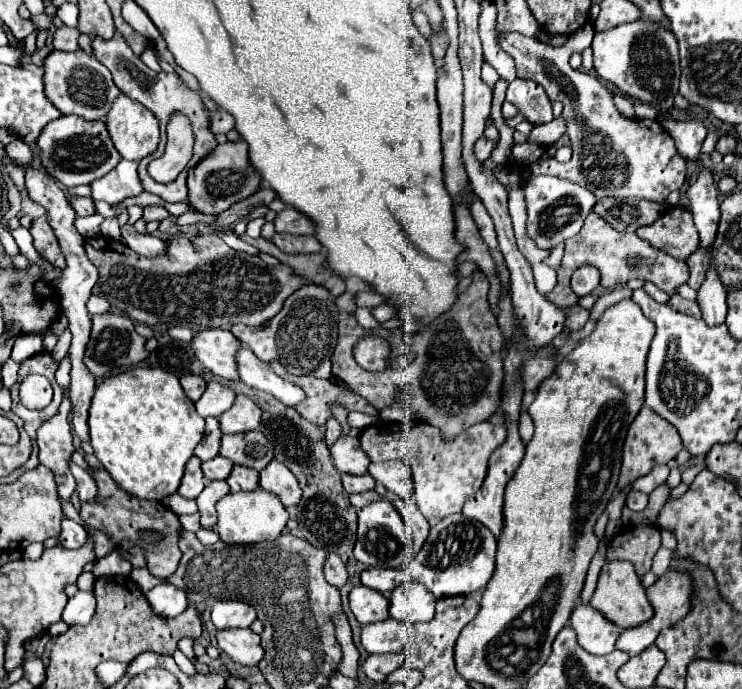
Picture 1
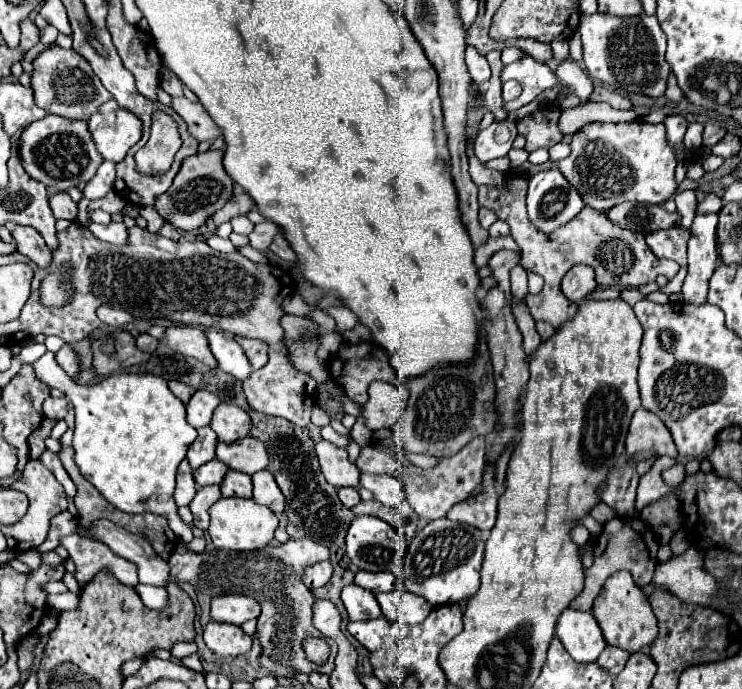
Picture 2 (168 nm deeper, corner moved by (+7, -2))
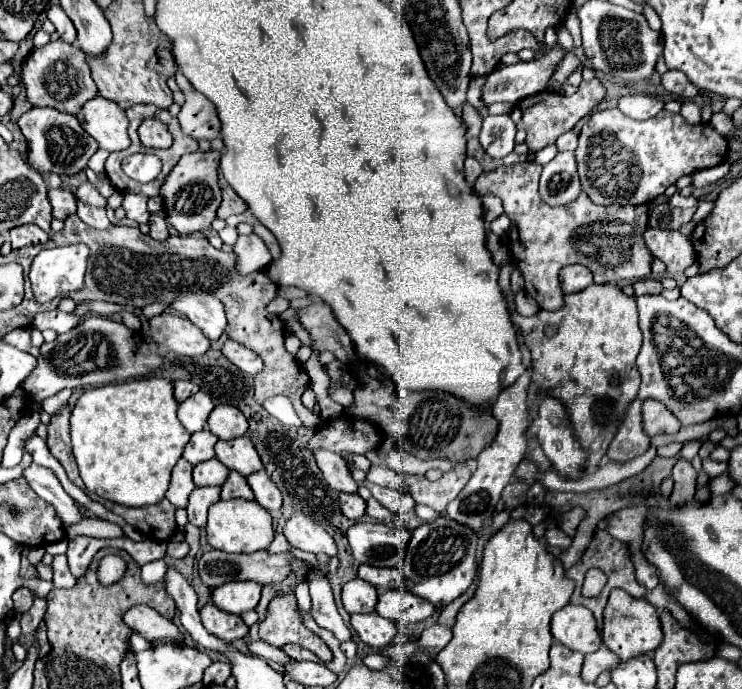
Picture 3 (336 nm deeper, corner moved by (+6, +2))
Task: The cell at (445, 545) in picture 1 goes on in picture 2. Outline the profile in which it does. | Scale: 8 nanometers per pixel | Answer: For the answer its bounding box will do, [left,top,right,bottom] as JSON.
[403,518,485,606]

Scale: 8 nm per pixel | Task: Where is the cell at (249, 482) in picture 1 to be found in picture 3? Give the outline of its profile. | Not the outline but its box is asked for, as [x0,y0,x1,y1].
[222,472,254,500]

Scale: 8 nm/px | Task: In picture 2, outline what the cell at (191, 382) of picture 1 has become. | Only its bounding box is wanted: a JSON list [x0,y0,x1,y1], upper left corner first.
[169,380,195,404]

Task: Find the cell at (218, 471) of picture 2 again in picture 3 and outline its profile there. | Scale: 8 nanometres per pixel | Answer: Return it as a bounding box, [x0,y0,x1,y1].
[194,460,228,486]

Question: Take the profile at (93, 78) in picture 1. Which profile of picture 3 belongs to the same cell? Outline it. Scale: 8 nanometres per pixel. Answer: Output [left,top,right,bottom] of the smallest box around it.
[22,40,96,114]

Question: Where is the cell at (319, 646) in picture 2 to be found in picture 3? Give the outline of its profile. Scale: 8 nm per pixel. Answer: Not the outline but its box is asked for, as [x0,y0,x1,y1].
[258,592,332,662]

